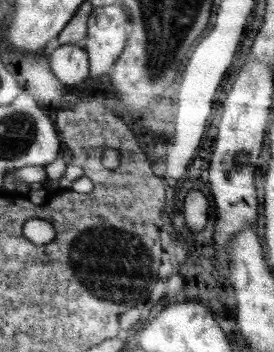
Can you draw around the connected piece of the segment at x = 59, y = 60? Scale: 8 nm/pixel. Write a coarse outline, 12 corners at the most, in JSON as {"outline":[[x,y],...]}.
{"outline":[[86,36],[48,50],[52,74],[68,87],[89,76]]}

